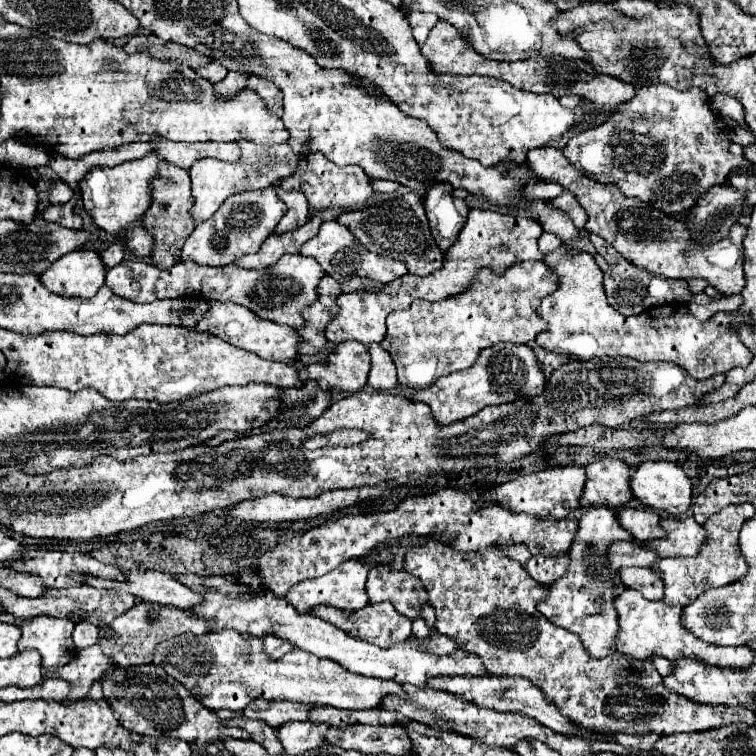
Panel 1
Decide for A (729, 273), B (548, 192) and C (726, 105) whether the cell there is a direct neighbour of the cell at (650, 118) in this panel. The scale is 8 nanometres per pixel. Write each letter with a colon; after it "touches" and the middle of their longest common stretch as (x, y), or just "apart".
A: touches (614, 184)
B: apart
C: touches (713, 111)

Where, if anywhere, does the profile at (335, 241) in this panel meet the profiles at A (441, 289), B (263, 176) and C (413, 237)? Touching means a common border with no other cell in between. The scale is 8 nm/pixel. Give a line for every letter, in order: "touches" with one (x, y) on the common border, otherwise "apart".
A: touches (394, 279)
B: apart
C: touches (368, 249)

